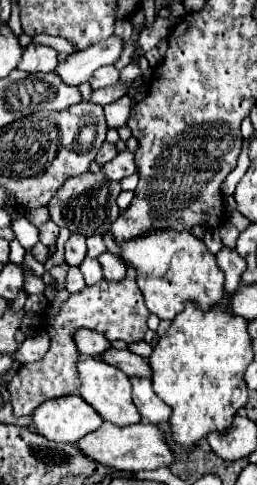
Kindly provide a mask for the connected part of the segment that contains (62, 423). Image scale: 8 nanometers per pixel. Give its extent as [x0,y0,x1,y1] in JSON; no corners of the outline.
[33,395,101,443]

